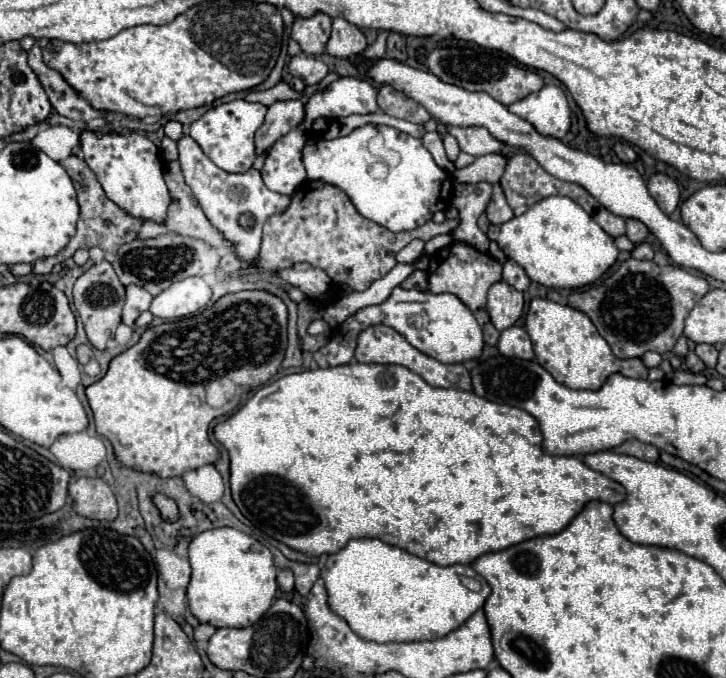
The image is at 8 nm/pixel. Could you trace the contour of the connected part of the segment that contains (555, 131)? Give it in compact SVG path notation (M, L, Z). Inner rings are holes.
M546 84L542 90L508 106L508 110L528 120L544 136L564 138L572 126L568 98L557 85Z

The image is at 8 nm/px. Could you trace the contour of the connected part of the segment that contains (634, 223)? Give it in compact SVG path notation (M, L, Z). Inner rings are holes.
M630 218L630 220L626 220L626 236L628 236L630 242L642 244L646 240L646 236L648 236L648 228L642 222Z

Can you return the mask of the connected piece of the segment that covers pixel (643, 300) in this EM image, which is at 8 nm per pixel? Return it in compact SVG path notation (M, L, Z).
M630 258L600 286L572 292L568 304L588 314L618 358L640 358L650 350L658 354L670 352L684 330L686 316L708 290L704 276L684 272L680 266L668 264L660 268L652 260Z

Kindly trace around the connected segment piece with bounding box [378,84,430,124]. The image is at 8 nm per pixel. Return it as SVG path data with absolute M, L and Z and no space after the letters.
M384 84L378 90L378 106L388 116L402 118L402 120L408 120L414 124L424 124L430 120L430 114L424 106L416 104L410 96L406 96L404 92L400 92L388 84Z

